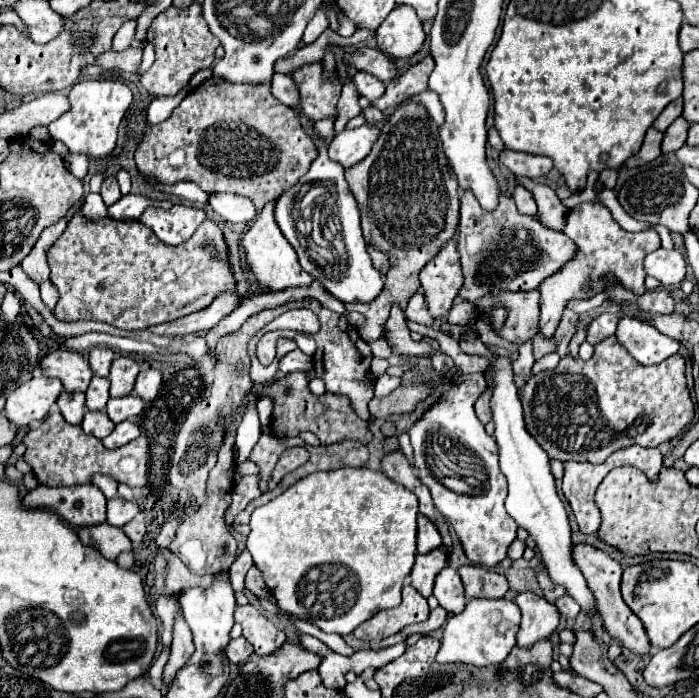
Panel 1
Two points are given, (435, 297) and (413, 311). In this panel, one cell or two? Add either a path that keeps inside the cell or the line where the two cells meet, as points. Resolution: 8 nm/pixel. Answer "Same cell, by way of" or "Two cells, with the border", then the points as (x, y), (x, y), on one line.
Two cells, with the border (420, 287), (423, 289), (423, 294), (425, 297), (425, 302), (428, 311), (437, 322)

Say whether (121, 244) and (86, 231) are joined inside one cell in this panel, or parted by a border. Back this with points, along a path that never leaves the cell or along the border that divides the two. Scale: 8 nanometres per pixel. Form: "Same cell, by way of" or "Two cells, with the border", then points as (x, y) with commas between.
Same cell, by way of (116, 240), (113, 232)

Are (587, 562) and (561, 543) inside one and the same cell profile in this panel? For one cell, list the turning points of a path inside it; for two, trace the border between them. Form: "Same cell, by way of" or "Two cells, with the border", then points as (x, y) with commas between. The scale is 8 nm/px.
Two cells, with the border (575, 544), (573, 548), (574, 561), (578, 569), (582, 571), (590, 591), (592, 591), (596, 598), (600, 616)

